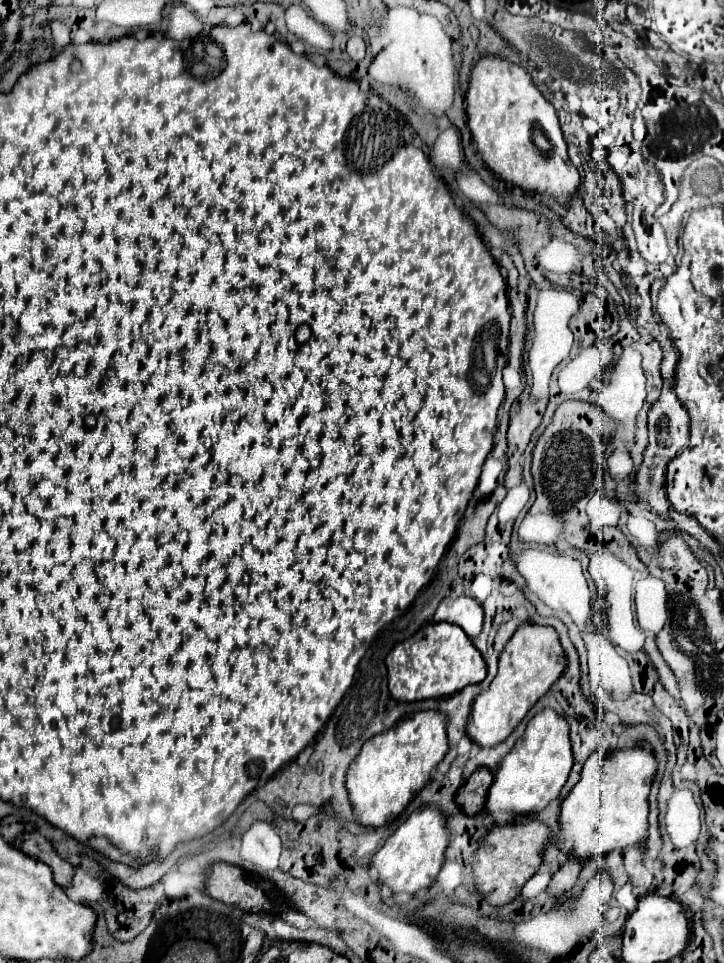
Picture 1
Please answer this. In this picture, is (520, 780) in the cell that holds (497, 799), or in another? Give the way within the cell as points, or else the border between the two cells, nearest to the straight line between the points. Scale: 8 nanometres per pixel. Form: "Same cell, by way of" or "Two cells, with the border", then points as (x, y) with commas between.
Same cell, by way of (498, 795)

